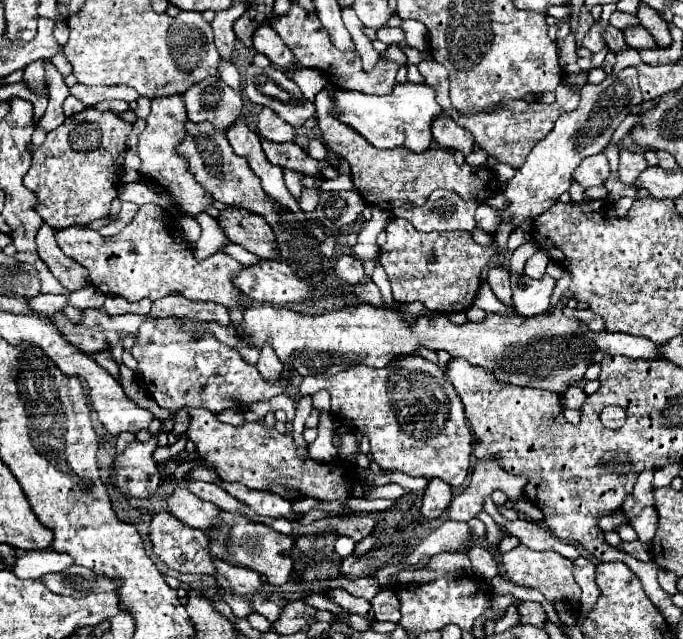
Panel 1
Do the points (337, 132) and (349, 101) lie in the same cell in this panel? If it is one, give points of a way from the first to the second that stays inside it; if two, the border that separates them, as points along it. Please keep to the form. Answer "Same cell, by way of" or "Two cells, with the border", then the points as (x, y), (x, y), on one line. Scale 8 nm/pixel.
Two cells, with the border (335, 88), (333, 90), (334, 117), (338, 121), (345, 123), (348, 127), (352, 127), (356, 133), (362, 135), (376, 149), (390, 149)

